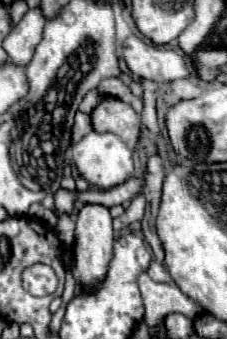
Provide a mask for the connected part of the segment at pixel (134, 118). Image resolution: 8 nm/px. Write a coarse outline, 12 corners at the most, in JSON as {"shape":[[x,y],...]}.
{"shape":[[117,98],[91,114],[97,132],[115,132],[133,150],[141,116]]}

